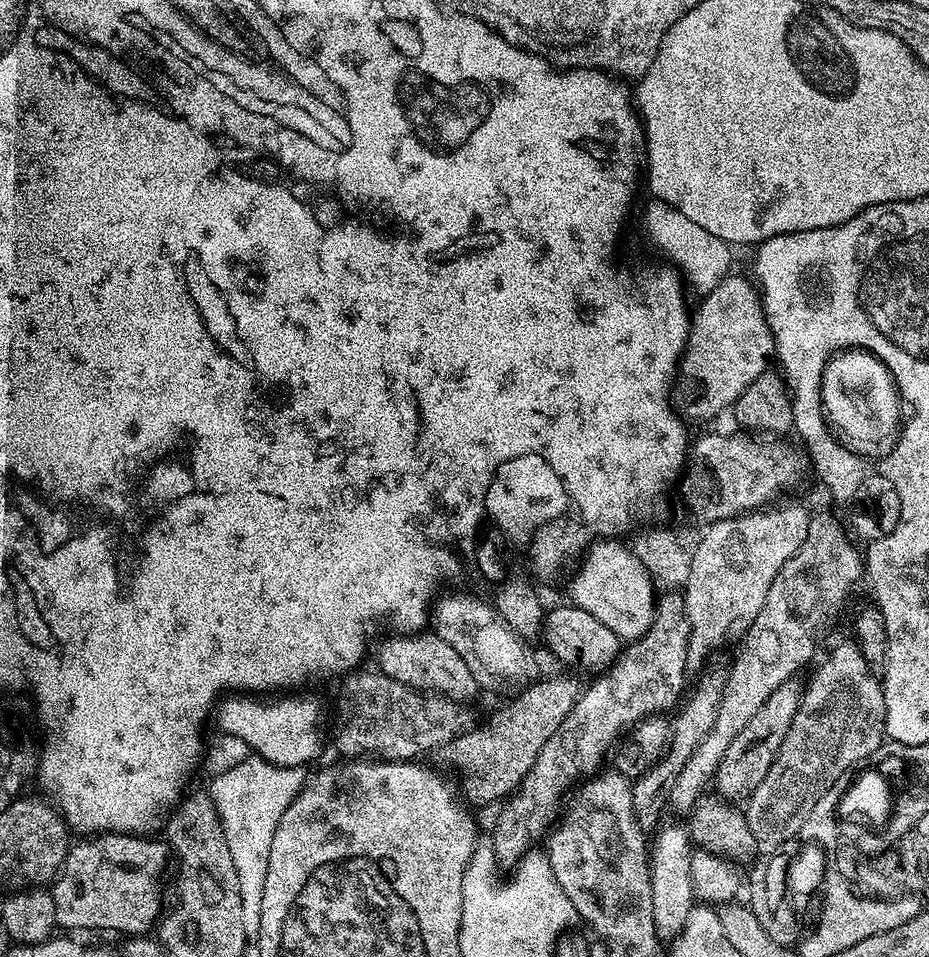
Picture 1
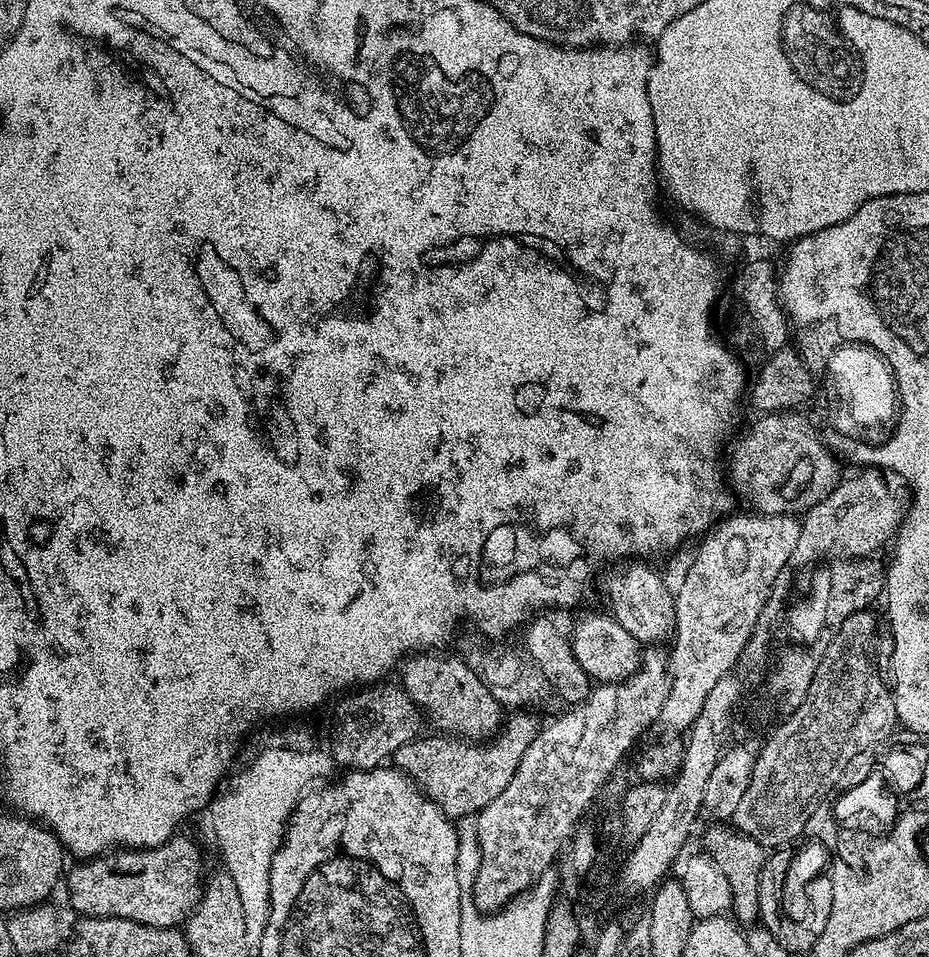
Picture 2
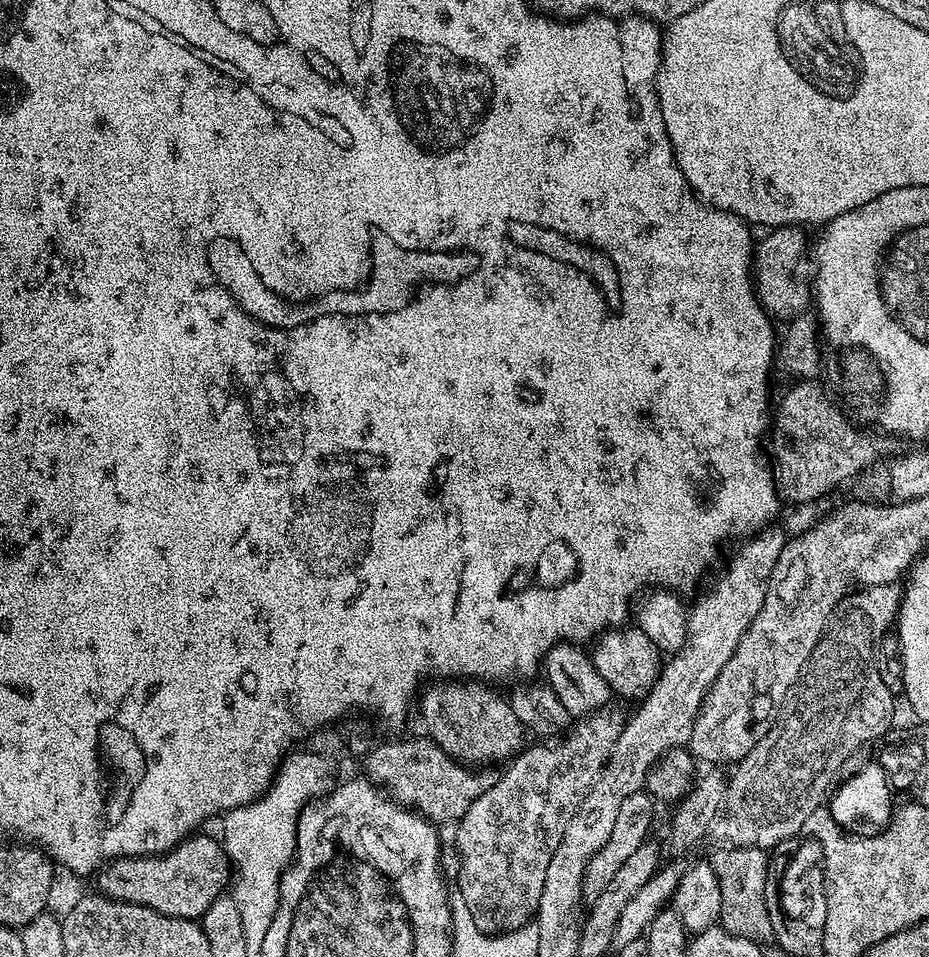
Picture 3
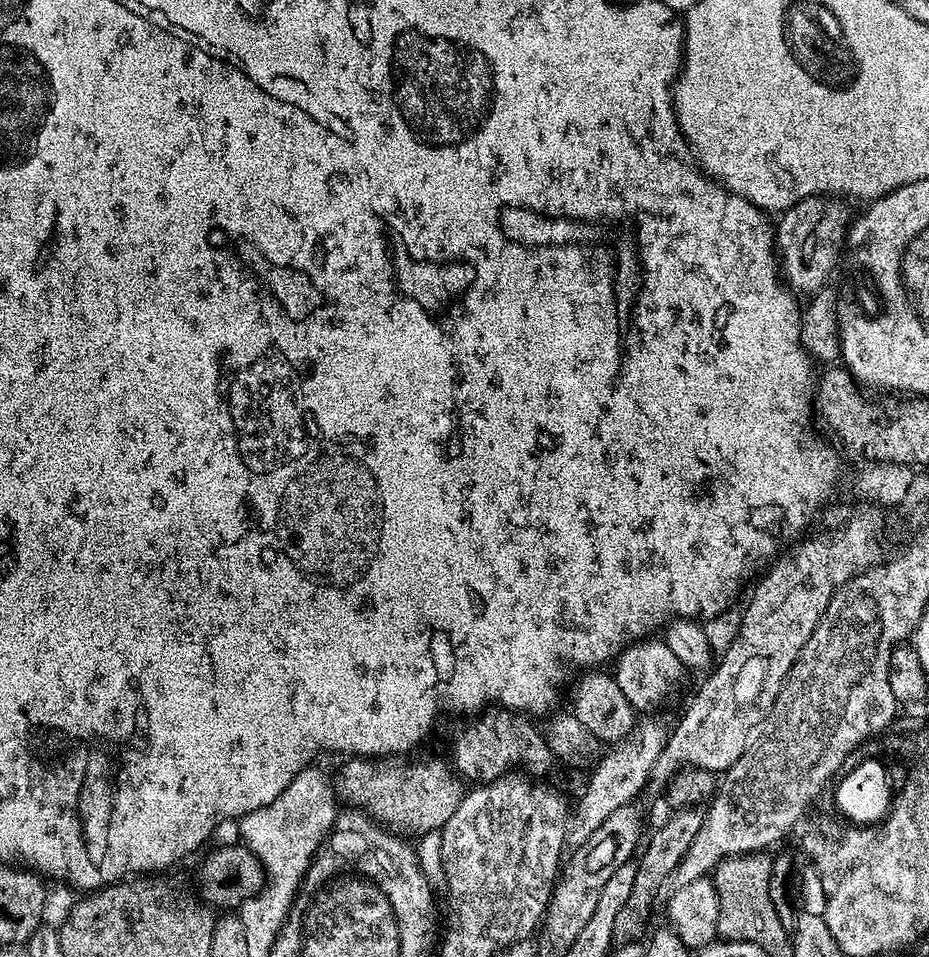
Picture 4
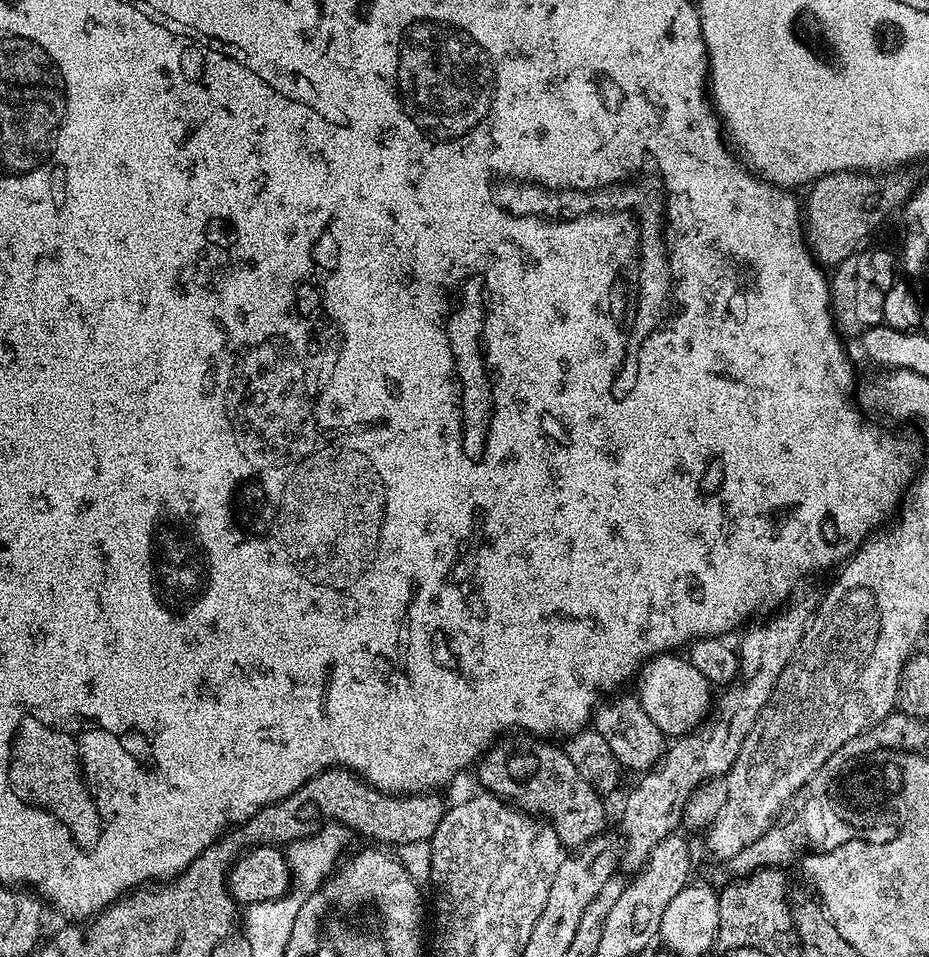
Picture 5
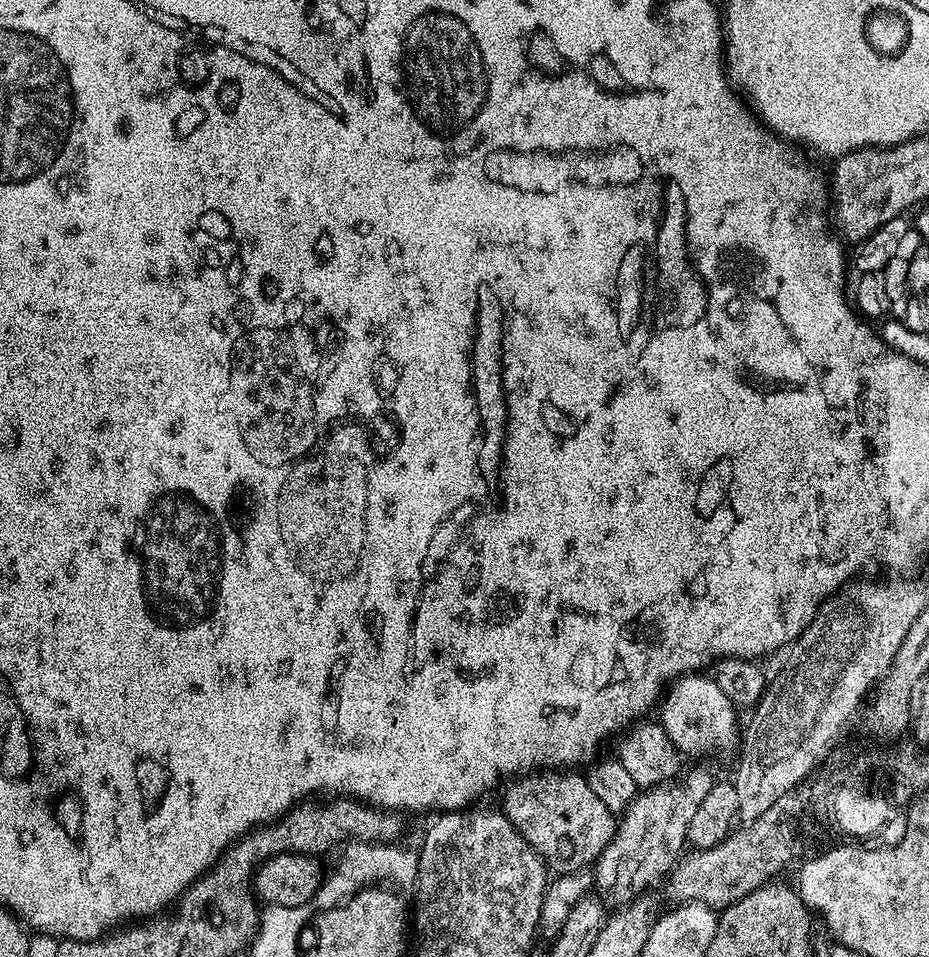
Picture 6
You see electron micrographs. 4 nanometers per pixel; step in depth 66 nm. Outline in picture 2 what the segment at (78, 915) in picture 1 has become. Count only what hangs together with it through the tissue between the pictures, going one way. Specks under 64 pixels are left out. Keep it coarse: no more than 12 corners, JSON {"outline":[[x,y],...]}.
{"outline":[[183,834],[85,859],[68,900],[85,916],[183,925],[205,879]]}

